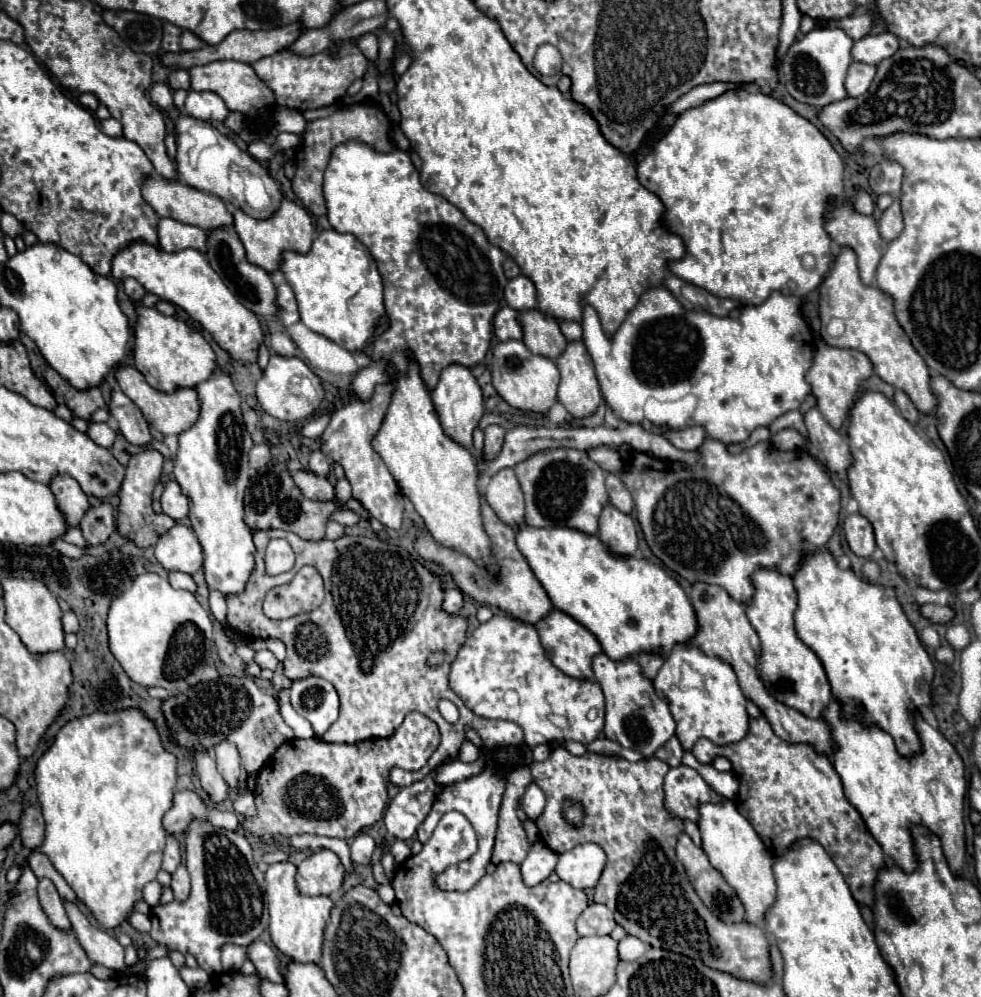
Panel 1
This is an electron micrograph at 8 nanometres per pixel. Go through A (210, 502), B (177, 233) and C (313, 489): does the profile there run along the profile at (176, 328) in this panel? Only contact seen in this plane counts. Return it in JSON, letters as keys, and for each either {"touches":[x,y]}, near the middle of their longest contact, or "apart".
{"A":{"touches":[206,379]},"B":"apart","C":"apart"}

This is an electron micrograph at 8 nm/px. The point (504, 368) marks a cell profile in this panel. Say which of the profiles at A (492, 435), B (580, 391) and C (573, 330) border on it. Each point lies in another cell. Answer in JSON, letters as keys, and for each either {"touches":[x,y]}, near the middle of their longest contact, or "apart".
{"A":"apart","B":{"touches":[559,379]},"C":"apart"}

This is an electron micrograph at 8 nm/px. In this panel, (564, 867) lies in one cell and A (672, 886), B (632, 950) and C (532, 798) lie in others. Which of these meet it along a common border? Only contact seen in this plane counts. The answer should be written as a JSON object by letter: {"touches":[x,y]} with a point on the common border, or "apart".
{"A":{"touches":[602,850]},"B":"apart","C":"apart"}

